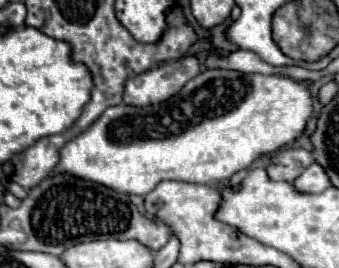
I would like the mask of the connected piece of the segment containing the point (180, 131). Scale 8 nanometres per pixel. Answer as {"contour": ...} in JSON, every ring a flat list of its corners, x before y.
{"contour":[[205,70,189,80,173,98,145,108,111,106,83,134,67,142,55,172,69,172,83,180,93,180,125,194,149,194,163,180,191,184,219,184,235,172,245,170,261,154,269,154,281,146,289,146,307,126,313,112,313,96,309,88,287,76,243,74,235,70]]}

